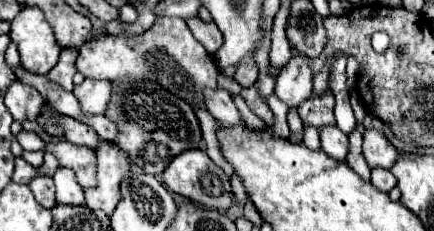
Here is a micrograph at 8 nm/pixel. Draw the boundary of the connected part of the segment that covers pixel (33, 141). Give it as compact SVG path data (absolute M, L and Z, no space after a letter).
M20 132L18 136L16 136L16 140L20 142L20 146L24 148L24 150L42 150L44 148L44 142L42 142L42 138L38 136L38 134L34 134L34 132Z

